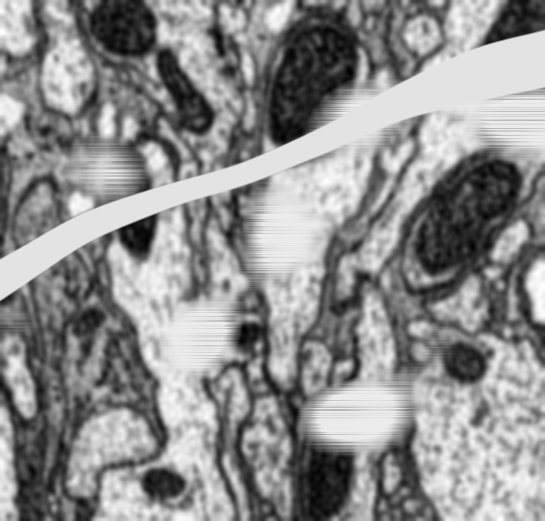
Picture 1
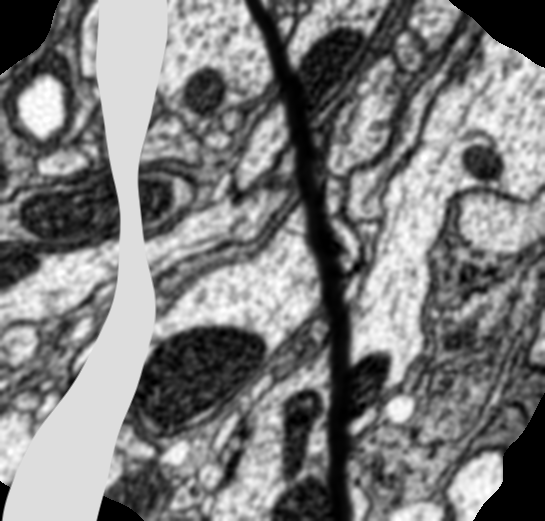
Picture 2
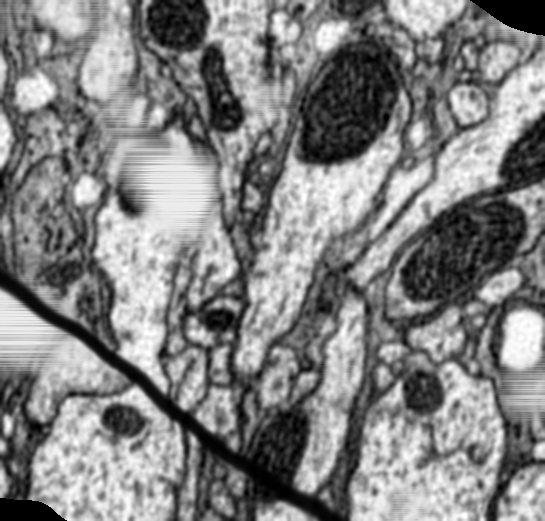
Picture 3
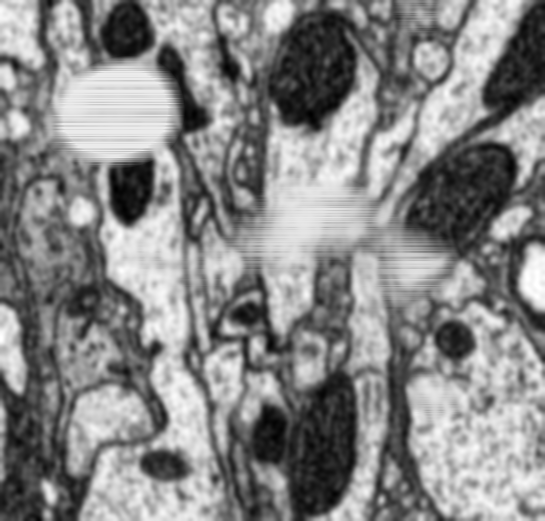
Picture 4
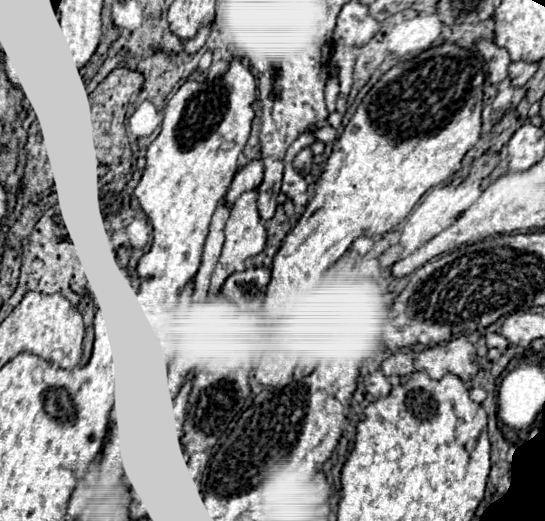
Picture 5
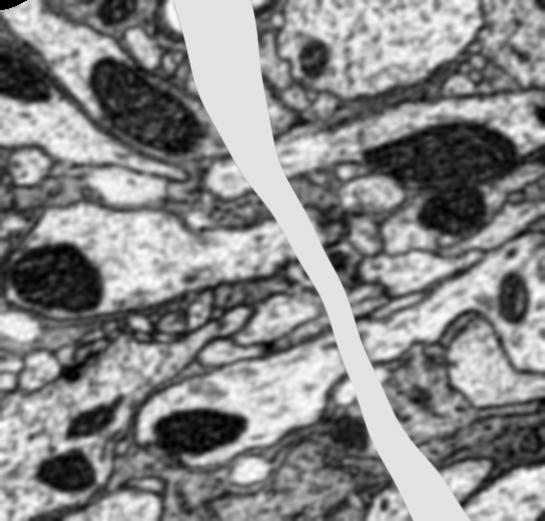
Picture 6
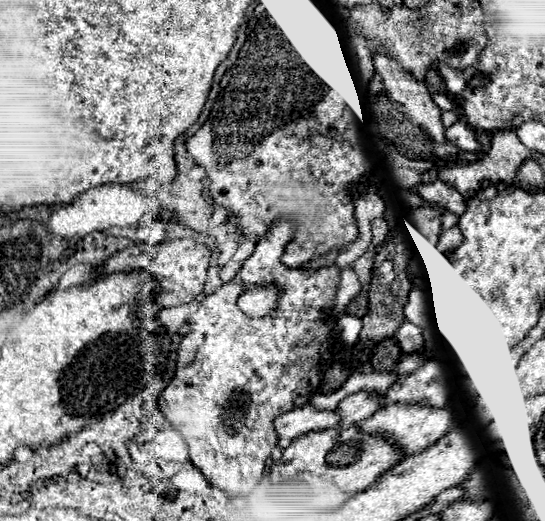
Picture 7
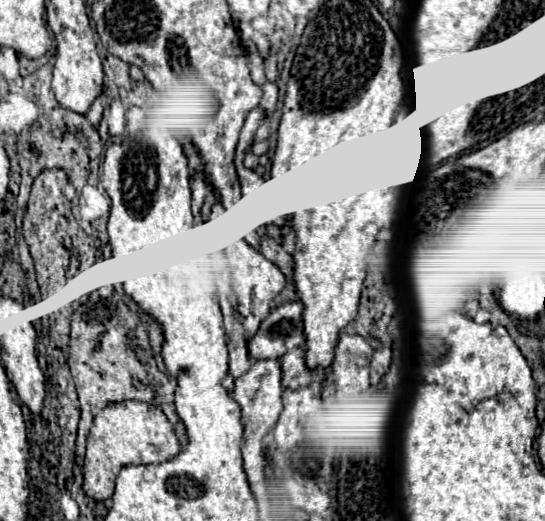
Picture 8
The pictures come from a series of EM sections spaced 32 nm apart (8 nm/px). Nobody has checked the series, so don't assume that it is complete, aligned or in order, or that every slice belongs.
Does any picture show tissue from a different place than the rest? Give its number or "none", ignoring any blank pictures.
7

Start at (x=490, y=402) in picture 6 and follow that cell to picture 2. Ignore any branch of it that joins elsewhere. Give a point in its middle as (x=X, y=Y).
(x=488, y=221)

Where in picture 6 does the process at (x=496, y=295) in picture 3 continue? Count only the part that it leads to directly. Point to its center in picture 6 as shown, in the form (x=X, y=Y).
(x=148, y=51)

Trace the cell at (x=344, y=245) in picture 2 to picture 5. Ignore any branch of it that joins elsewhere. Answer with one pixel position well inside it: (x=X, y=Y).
(x=248, y=291)

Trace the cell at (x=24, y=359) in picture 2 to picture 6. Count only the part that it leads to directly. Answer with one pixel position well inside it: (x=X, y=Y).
(x=27, y=165)

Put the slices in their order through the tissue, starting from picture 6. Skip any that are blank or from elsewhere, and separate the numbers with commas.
6, 5, 4, 8, 3, 1, 2

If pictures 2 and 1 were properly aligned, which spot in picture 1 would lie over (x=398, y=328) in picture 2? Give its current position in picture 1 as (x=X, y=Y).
(x=143, y=300)

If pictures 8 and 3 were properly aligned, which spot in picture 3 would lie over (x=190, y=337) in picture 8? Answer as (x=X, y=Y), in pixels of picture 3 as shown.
(x=139, y=303)

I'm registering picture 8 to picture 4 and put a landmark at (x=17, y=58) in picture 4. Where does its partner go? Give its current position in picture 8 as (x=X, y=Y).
(x=18, y=42)

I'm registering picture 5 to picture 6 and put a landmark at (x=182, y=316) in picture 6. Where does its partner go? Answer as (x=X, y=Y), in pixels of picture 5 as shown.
(x=302, y=172)

